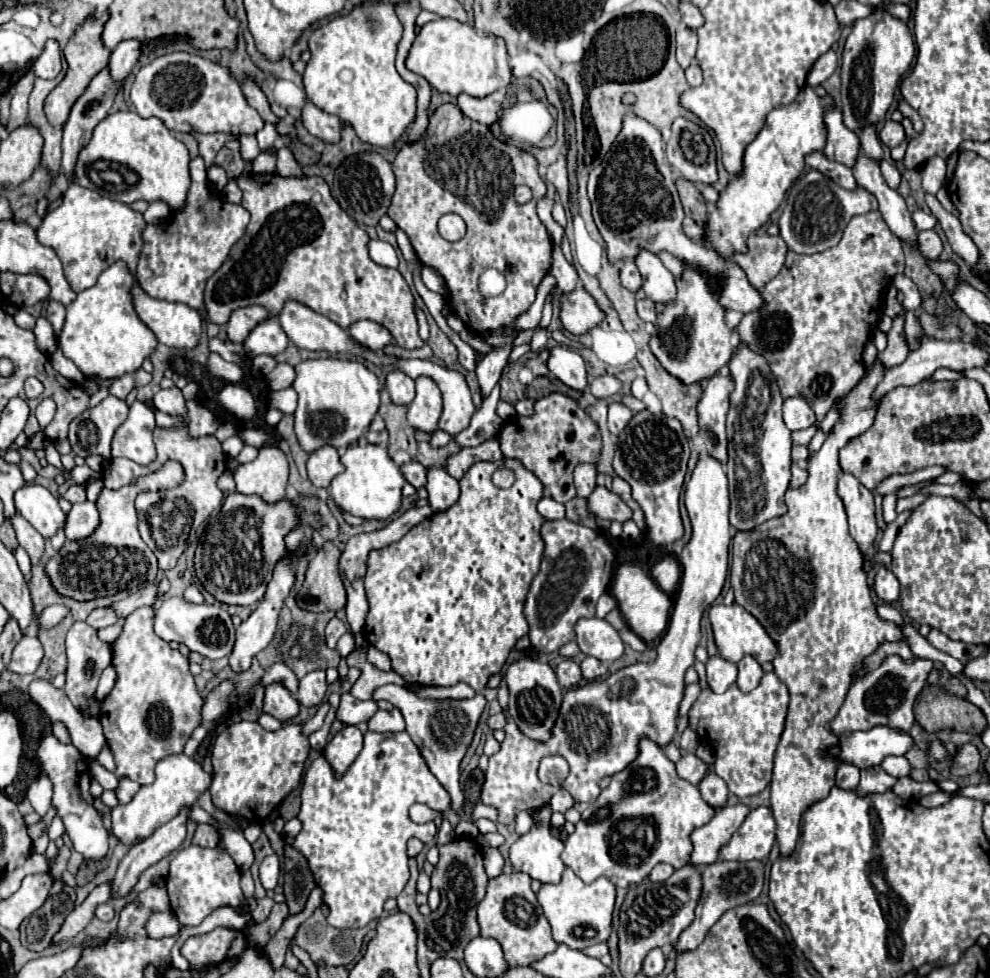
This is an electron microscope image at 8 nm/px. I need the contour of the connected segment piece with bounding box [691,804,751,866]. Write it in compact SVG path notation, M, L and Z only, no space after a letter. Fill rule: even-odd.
M735 804L735 806L723 806L715 812L709 824L697 828L691 834L693 840L693 854L691 862L693 866L707 866L717 860L719 850L729 842L733 832L743 824L745 816L749 814L751 808L745 804Z

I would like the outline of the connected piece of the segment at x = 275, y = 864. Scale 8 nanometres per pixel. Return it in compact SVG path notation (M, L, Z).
M274 853L267 856L261 866L259 866L259 878L265 890L273 890L278 885L280 877L280 861L278 856Z

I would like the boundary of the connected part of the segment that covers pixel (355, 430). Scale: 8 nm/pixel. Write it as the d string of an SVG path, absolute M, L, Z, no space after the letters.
M319 358L305 360L295 366L297 378L293 382L299 394L299 406L295 410L295 434L305 452L315 452L321 446L347 448L357 442L365 428L371 424L379 408L381 384L377 376L355 360Z

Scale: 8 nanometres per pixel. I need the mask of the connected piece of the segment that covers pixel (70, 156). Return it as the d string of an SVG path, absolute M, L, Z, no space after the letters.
M105 70L101 74L97 74L97 78L93 78L93 82L89 84L89 88L85 90L85 94L75 102L73 110L71 110L71 116L63 128L63 162L61 162L61 172L73 180L75 178L75 162L77 162L77 154L81 152L81 148L85 148L93 136L93 128L107 116L113 100L115 100L115 94L119 92L119 86L117 90L113 90L113 86L109 86L109 74L105 74Z

